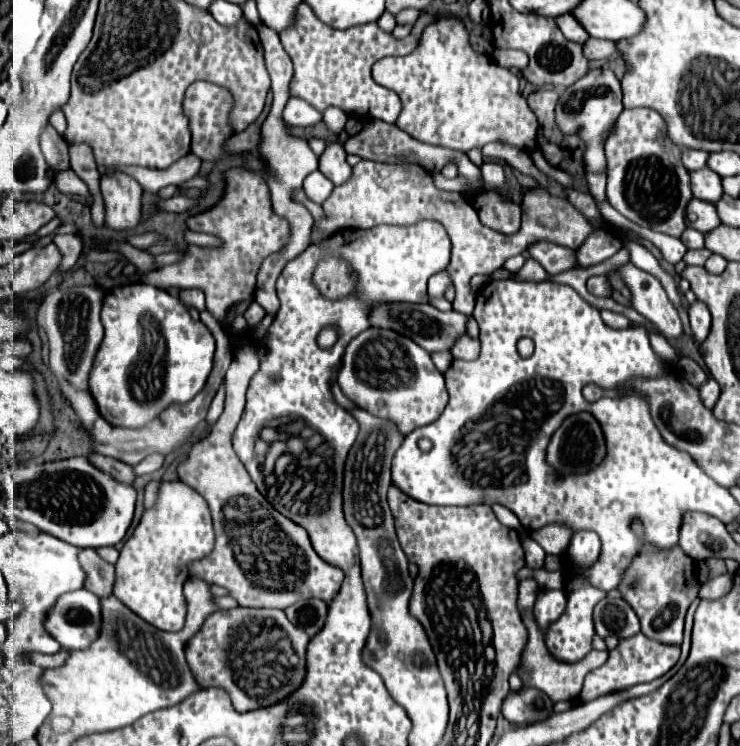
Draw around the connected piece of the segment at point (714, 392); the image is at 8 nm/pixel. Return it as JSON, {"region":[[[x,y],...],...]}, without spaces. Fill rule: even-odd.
{"region":[[[708,379],[702,387],[700,387],[700,397],[702,397],[702,403],[706,409],[714,409],[716,401],[718,401],[718,395],[720,395],[720,387],[714,379]]]}

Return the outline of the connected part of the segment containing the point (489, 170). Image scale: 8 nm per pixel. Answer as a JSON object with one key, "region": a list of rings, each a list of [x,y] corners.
{"region":[[[486,161],[480,169],[482,169],[482,177],[484,177],[488,189],[502,191],[502,185],[504,185],[504,171],[502,171],[502,165],[492,163],[492,161]]]}

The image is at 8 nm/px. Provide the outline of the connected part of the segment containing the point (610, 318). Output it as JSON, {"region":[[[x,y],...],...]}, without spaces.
{"region":[[[602,311],[602,321],[606,325],[610,325],[612,329],[624,329],[630,325],[630,321],[624,317],[624,315],[618,315],[618,313],[612,313],[612,311]]]}

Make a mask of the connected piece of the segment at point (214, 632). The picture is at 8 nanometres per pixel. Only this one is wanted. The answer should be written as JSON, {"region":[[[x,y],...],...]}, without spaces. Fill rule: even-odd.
{"region":[[[234,607],[214,611],[206,617],[200,631],[196,631],[186,643],[186,661],[196,677],[200,687],[220,687],[226,689],[232,705],[236,711],[252,711],[260,707],[274,705],[286,699],[294,689],[300,687],[306,669],[306,645],[310,637],[292,625],[284,611],[280,609],[248,609],[248,607]]]}

